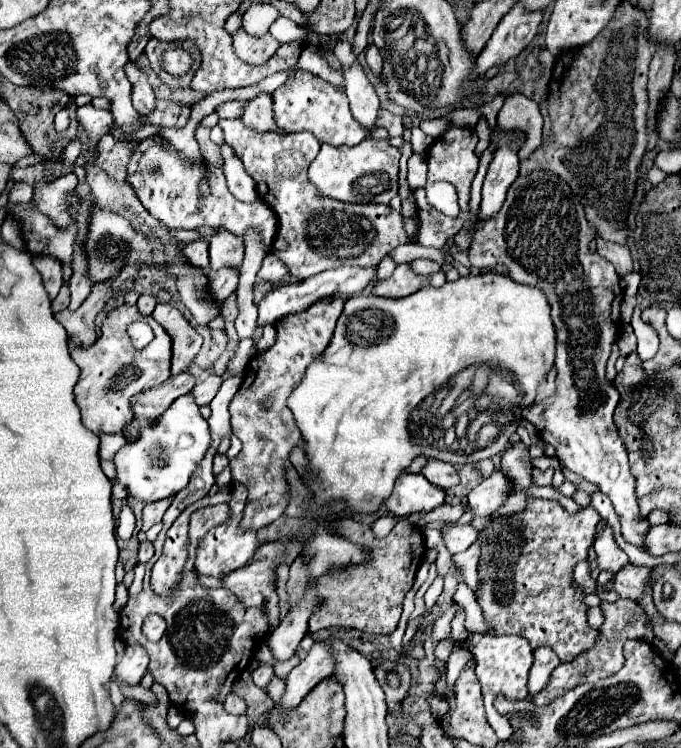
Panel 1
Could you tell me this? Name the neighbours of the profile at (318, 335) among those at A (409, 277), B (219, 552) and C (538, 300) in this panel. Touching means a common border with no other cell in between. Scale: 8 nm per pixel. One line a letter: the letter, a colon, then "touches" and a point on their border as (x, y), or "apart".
A: apart
B: touches (242, 519)
C: touches (304, 373)

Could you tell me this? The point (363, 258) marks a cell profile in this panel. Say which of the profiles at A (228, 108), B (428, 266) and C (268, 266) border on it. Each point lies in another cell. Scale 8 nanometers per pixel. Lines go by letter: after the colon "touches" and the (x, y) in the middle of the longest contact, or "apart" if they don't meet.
A: touches (228, 118)
B: apart
C: touches (280, 260)

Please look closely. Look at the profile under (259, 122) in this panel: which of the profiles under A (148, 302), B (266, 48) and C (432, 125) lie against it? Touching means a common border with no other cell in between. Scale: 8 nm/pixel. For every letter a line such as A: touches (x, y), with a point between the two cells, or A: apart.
A: apart
B: apart
C: apart

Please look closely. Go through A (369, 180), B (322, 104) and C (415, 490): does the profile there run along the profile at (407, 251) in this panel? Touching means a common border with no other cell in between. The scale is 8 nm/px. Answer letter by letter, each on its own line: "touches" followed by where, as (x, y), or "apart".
A: apart
B: apart
C: apart

